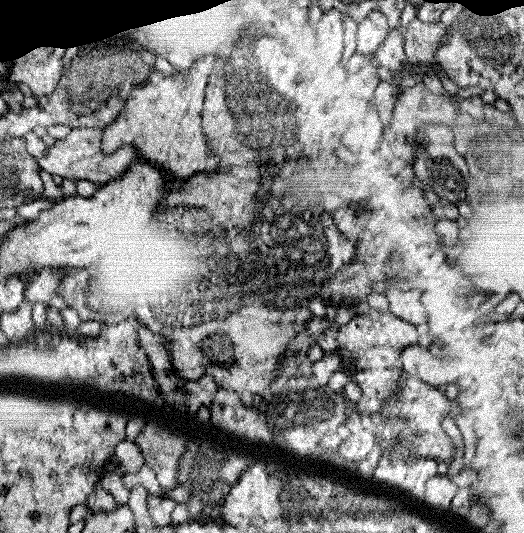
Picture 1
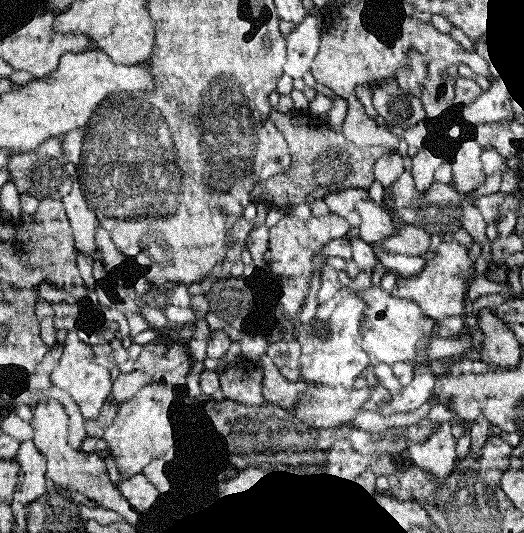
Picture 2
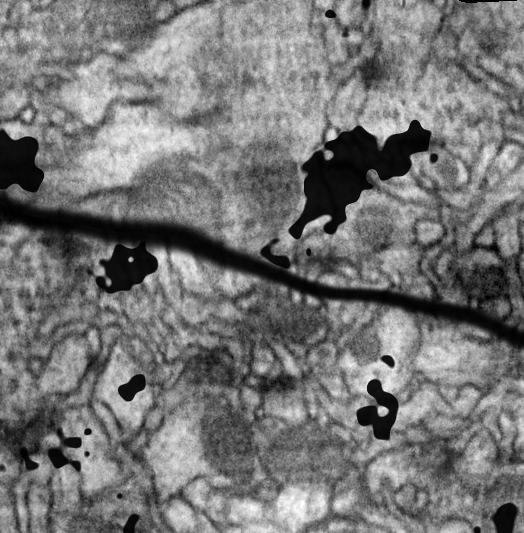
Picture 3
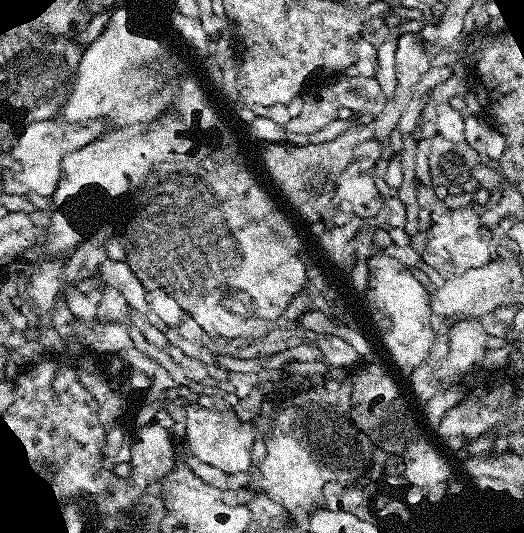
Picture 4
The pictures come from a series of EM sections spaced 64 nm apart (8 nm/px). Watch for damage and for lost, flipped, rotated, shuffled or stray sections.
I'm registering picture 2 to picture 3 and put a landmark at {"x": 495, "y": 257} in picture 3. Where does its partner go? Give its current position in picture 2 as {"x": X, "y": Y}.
{"x": 454, "y": 192}

